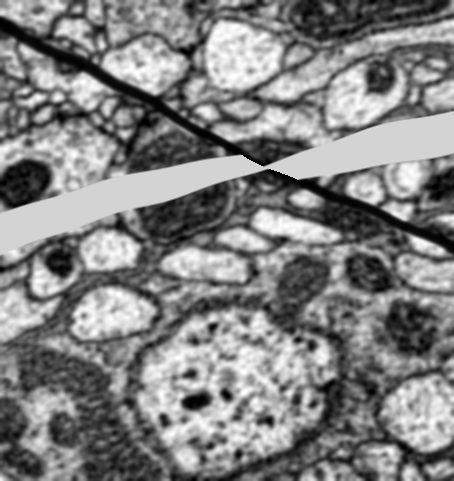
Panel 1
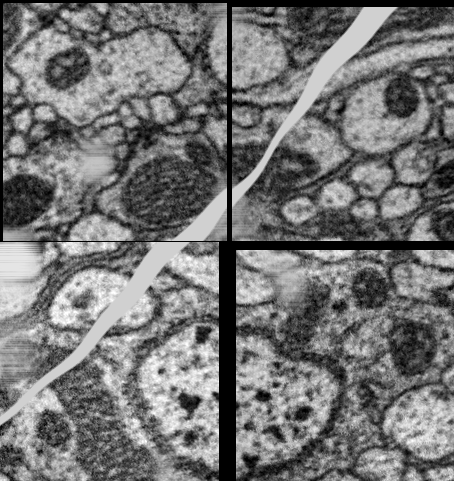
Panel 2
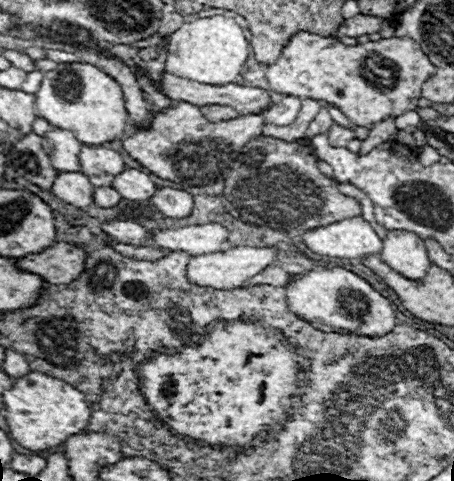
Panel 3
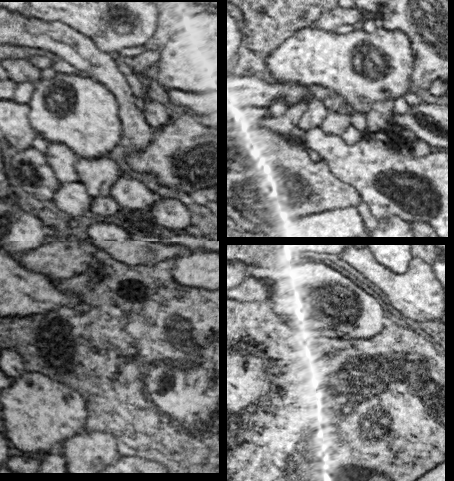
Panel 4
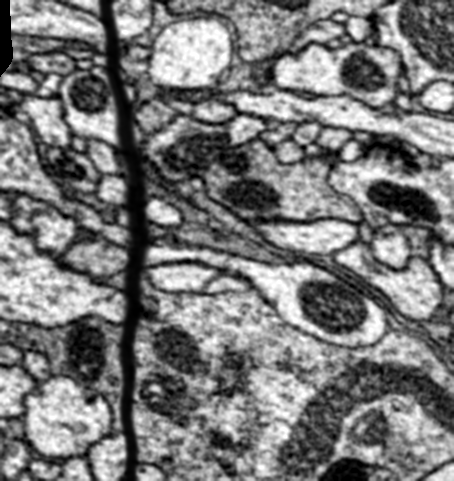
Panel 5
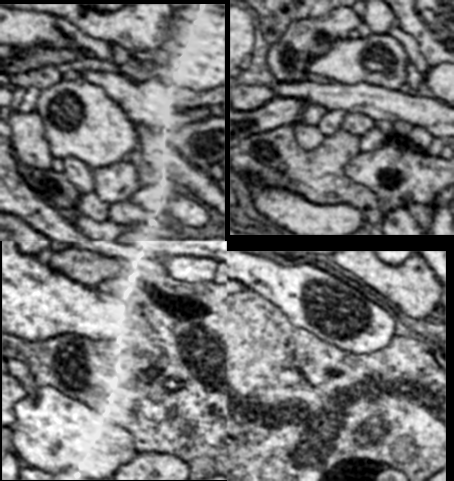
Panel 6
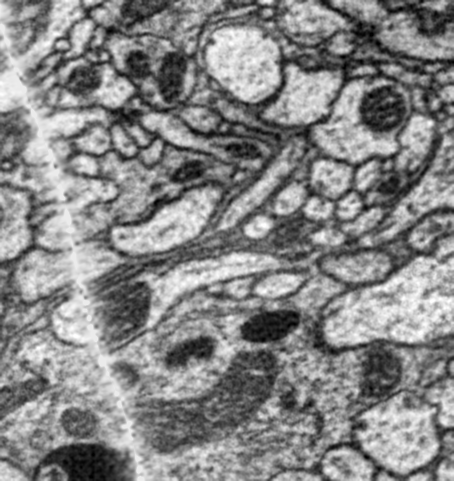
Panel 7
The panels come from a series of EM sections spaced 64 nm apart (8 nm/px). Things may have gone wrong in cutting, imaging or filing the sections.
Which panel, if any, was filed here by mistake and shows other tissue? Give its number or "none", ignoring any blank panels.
none

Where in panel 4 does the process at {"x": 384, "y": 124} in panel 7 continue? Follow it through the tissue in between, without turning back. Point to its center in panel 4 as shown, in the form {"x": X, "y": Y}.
{"x": 77, "y": 111}

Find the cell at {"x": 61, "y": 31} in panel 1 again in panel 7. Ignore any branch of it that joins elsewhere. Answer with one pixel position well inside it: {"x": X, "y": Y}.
{"x": 165, "y": 78}

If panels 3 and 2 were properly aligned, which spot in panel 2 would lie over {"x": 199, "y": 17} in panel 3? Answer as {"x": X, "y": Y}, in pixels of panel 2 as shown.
{"x": 254, "y": 20}

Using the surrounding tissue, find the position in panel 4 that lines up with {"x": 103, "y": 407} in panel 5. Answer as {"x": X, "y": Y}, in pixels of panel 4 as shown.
{"x": 80, "y": 406}

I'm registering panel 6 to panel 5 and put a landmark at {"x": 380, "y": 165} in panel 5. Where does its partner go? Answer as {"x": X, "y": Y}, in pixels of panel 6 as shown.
{"x": 393, "y": 151}

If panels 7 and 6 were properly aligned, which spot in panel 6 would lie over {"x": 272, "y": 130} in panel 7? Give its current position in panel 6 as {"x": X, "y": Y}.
{"x": 177, "y": 118}

